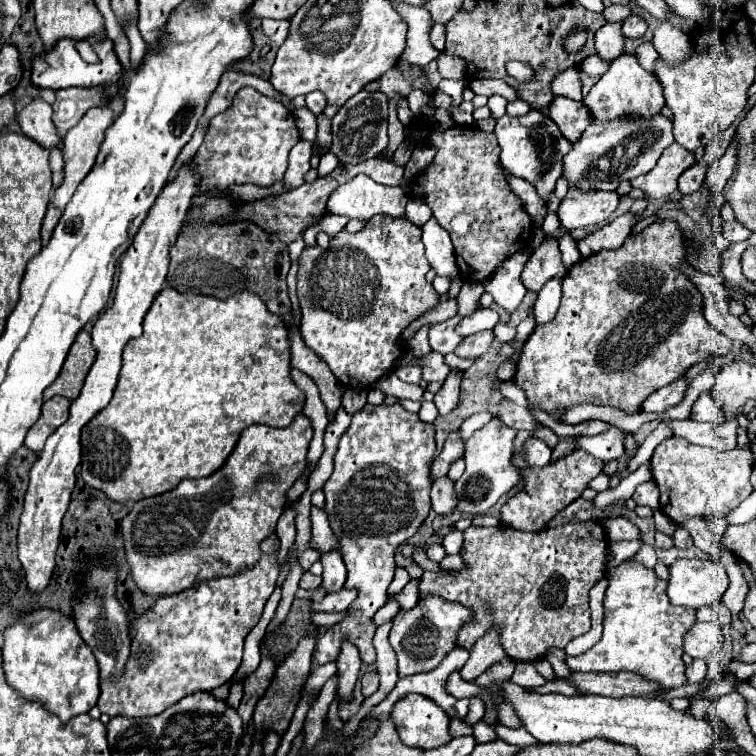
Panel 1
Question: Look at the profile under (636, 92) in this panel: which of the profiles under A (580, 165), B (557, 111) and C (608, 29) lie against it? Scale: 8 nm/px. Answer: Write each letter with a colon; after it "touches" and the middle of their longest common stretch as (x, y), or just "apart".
A: touches (626, 116)
B: touches (587, 110)
C: touches (617, 56)

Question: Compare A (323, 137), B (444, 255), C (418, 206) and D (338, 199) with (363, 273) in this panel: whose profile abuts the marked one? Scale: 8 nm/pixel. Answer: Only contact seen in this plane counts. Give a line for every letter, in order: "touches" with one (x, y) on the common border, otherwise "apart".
A: apart
B: touches (424, 248)
C: touches (411, 222)
D: touches (385, 214)

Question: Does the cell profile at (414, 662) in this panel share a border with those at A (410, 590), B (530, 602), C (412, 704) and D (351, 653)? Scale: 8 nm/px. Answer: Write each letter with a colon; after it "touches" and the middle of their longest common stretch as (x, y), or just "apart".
A: touches (413, 606)
B: touches (456, 602)
C: apart
D: apart

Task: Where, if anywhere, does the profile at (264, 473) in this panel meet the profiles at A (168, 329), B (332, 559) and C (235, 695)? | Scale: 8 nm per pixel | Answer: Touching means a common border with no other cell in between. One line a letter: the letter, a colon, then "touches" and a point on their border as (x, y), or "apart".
A: touches (224, 461)
B: apart
C: apart

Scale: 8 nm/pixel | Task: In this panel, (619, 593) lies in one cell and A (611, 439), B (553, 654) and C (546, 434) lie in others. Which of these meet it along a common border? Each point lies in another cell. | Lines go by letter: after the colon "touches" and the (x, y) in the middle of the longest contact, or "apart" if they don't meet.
A: apart
B: touches (567, 664)
C: apart

